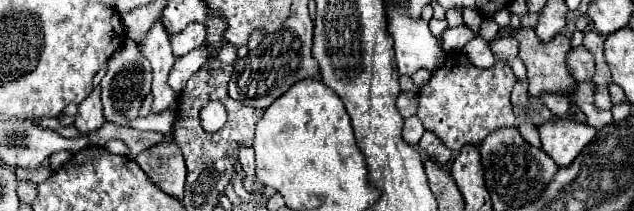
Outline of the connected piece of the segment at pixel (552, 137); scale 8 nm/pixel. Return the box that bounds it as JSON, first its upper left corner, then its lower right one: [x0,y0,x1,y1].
[540,118,596,166]

